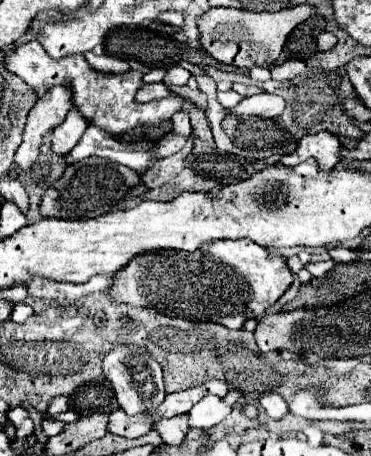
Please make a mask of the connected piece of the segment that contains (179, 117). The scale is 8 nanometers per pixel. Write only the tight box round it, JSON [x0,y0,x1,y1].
[171,111,191,137]

